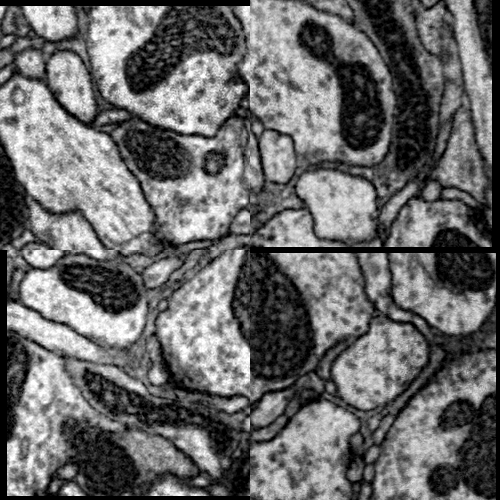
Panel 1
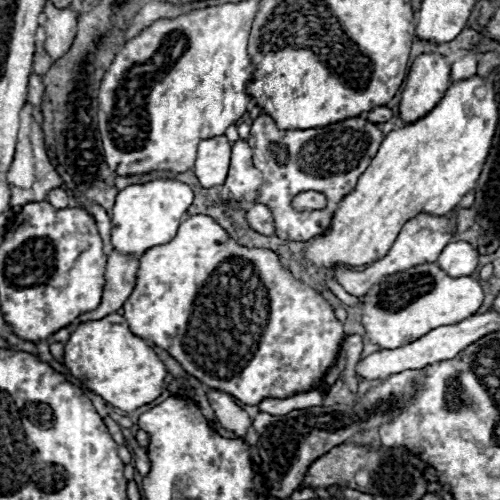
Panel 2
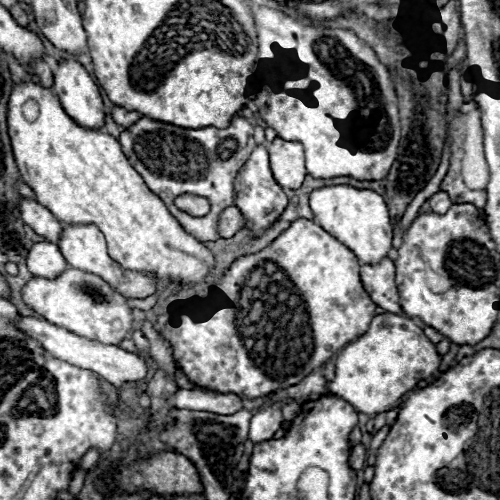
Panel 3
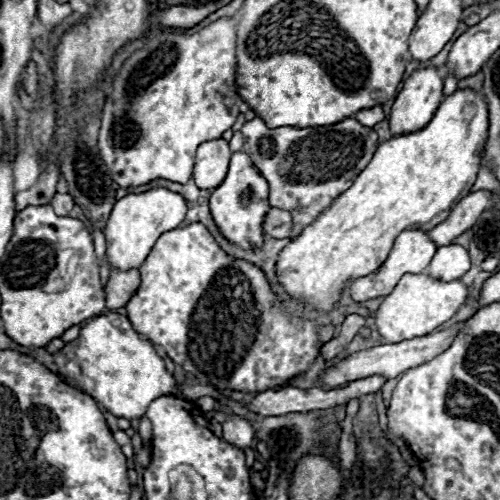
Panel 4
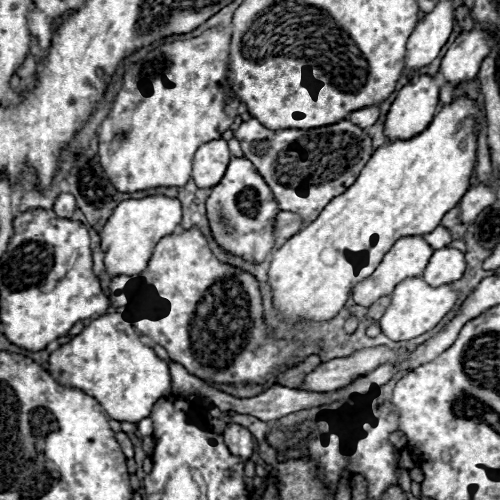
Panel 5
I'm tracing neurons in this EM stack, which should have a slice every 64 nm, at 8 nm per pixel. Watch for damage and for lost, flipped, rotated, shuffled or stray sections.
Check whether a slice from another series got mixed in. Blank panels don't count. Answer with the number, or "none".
none

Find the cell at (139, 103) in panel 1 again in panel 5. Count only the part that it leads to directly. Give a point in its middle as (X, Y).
(308, 51)

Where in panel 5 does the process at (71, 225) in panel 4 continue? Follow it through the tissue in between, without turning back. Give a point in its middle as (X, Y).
(40, 252)

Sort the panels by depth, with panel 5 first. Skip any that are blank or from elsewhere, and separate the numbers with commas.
5, 4, 3, 2, 1

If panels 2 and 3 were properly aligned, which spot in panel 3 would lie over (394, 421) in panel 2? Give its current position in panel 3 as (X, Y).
(105, 421)

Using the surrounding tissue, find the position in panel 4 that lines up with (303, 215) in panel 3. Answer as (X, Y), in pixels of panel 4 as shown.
(196, 215)

